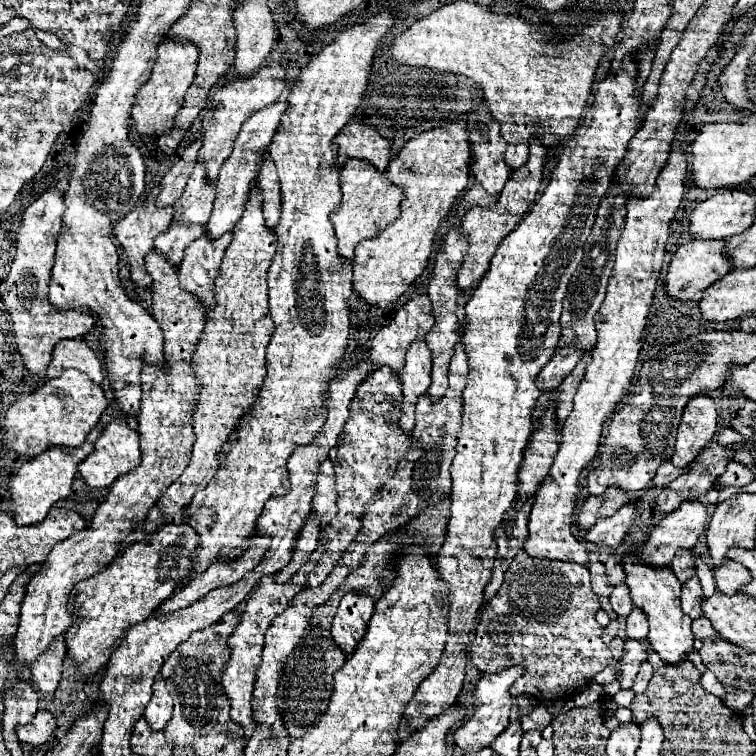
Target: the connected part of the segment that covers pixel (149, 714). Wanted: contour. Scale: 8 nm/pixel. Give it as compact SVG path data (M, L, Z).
M158 675L156 681L154 681L152 699L150 699L150 703L146 705L146 711L144 711L144 717L148 719L150 727L156 731L156 729L164 729L164 725L168 723L172 711L172 697L170 696L168 689L166 689L164 679Z

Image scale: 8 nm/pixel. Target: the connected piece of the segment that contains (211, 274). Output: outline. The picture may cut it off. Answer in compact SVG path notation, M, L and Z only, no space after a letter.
M232 233L216 241L202 235L200 239L196 239L196 243L192 243L192 247L188 247L178 267L180 287L196 295L206 311L212 311L212 307L216 307L214 281L220 277L220 263L230 243L232 243Z

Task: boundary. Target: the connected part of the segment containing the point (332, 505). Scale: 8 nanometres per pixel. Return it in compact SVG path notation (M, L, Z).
M326 459L320 463L320 471L316 475L316 493L312 497L312 517L320 521L320 527L324 527L338 511L336 507L338 491L334 483L334 471L332 461Z

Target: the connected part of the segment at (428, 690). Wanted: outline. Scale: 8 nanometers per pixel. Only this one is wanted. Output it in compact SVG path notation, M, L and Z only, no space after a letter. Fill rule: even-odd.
M626 57L616 75L608 75L598 83L596 97L592 107L586 111L584 121L572 137L564 143L564 151L558 159L558 165L550 175L550 181L540 199L530 207L530 213L522 217L512 233L508 233L500 243L490 261L486 275L480 285L472 293L470 301L464 305L464 327L462 327L462 343L468 357L468 383L462 393L464 409L462 409L462 429L458 435L456 457L452 463L452 491L450 491L450 519L446 525L446 537L442 549L436 557L436 571L440 579L448 583L448 641L442 653L440 663L416 689L412 701L406 705L400 727L412 727L412 733L420 731L430 719L450 709L462 689L464 683L464 667L466 667L466 643L470 639L470 631L474 629L474 621L478 609L482 607L482 589L490 579L494 557L496 557L496 539L494 531L504 519L506 509L512 507L516 499L516 471L520 467L522 451L526 447L528 435L532 433L532 411L536 407L542 391L536 387L536 379L540 367L548 363L552 351L560 341L560 307L566 295L572 273L576 271L582 255L584 243L592 231L596 209L602 195L610 189L610 179L618 163L626 155L626 145L640 129L642 123L636 123L636 103L640 97L640 89L634 89L636 81L636 63L632 57Z

